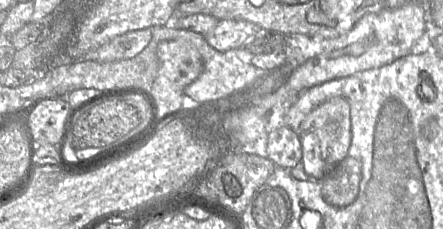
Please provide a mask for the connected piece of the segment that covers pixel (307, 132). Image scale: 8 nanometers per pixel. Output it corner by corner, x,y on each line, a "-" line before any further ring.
342,97
332,98
314,108
298,129
302,144
302,162
305,172
321,181
340,161
348,156
351,145
350,104

